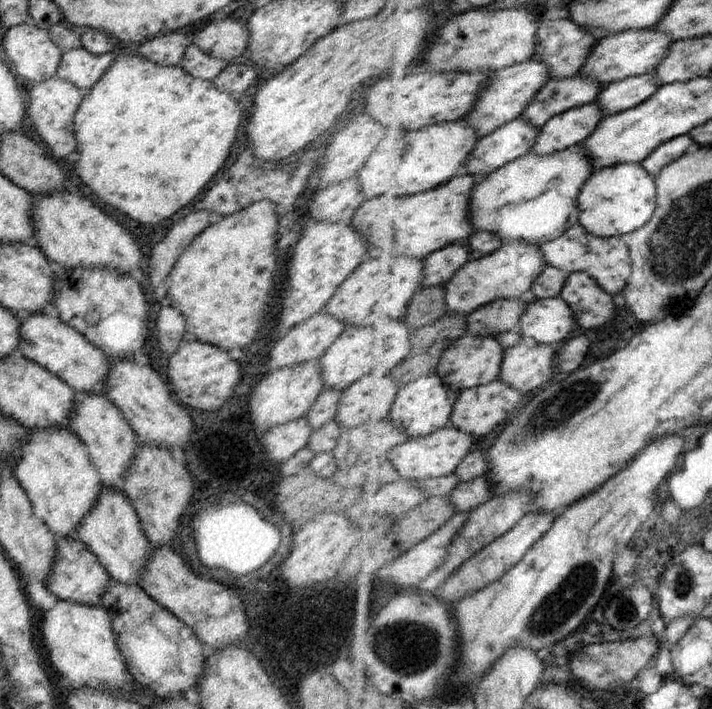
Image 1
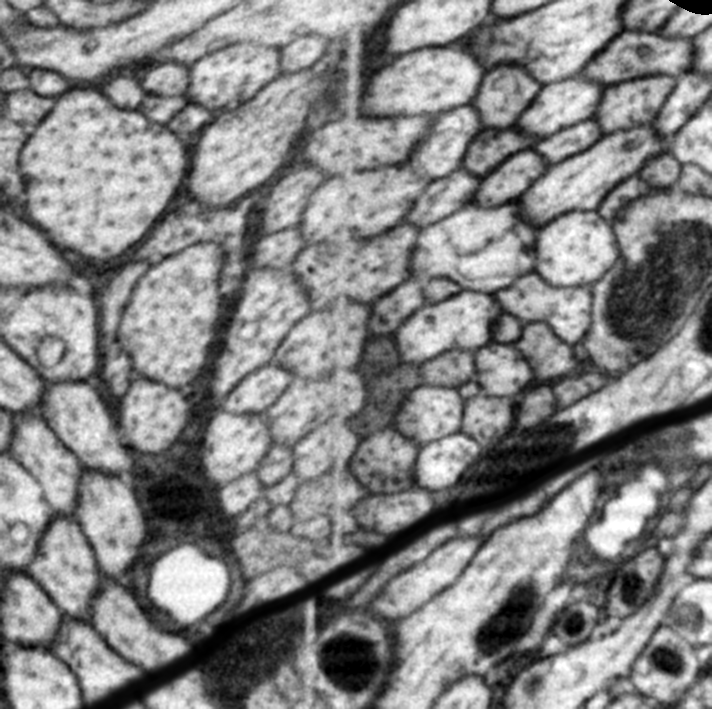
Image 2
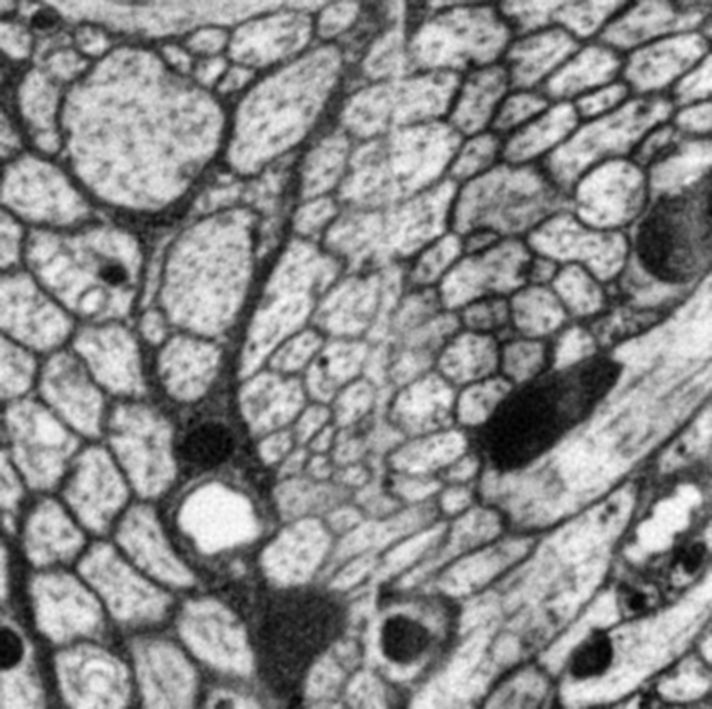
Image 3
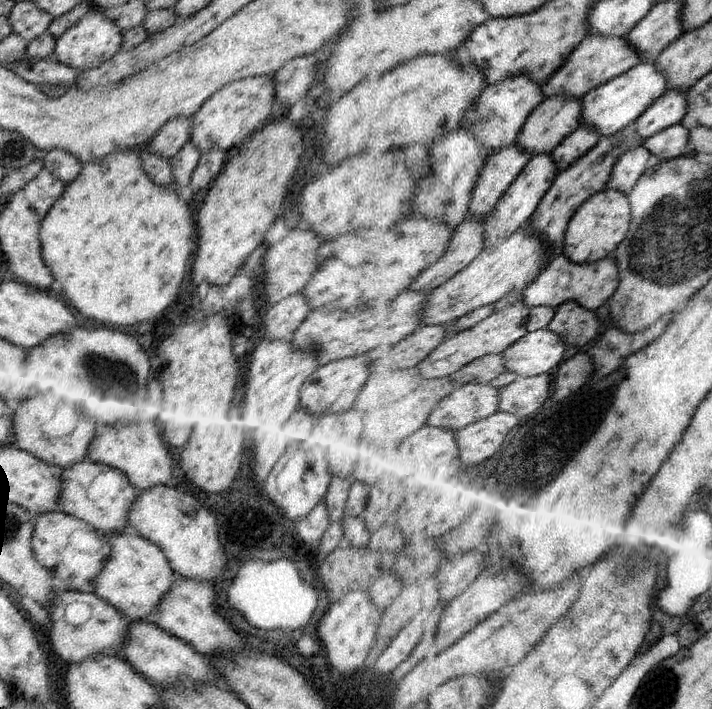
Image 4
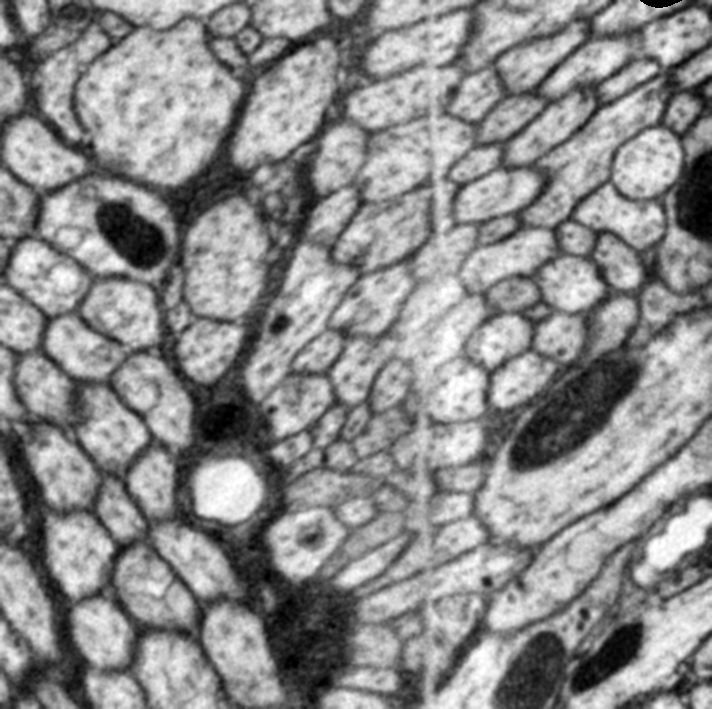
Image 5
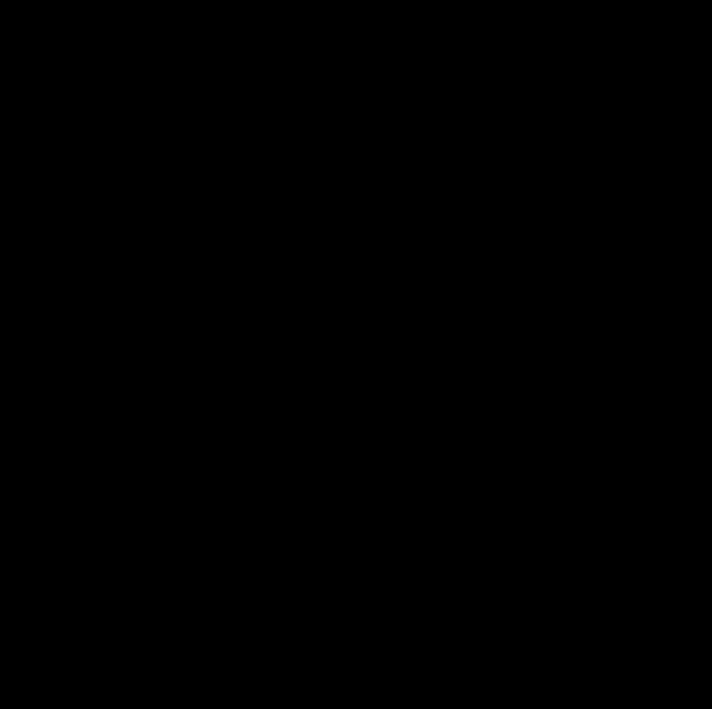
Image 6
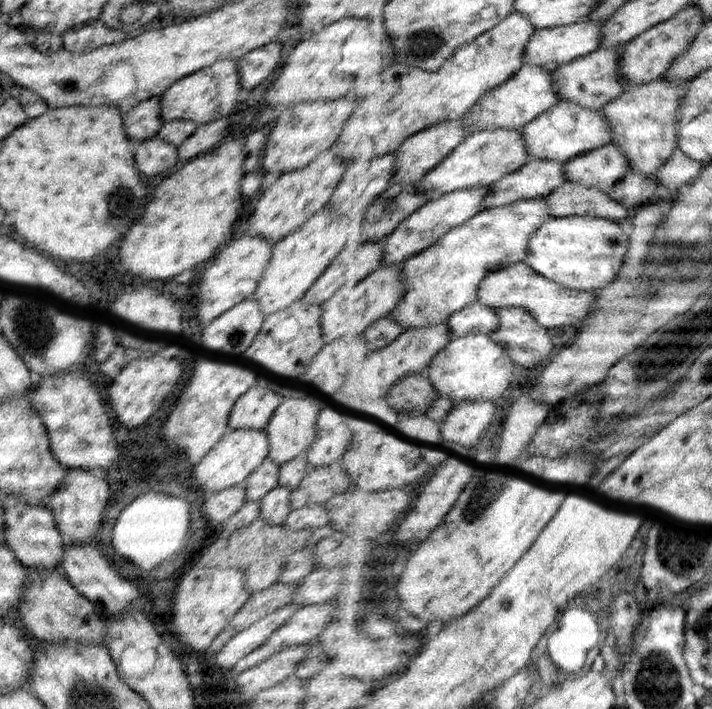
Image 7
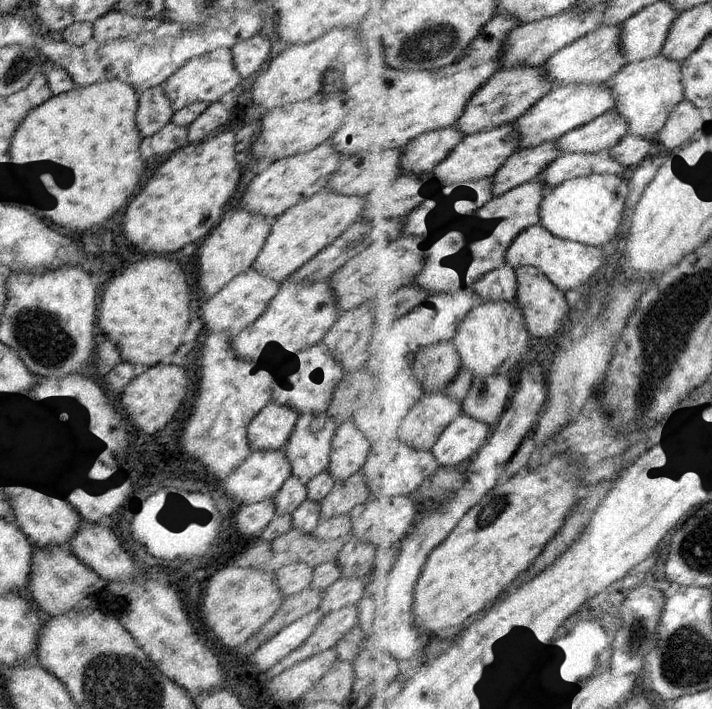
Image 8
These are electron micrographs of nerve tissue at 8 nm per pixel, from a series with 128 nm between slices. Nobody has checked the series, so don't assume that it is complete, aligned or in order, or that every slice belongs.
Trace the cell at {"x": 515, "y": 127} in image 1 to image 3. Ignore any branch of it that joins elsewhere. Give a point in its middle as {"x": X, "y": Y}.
{"x": 482, "y": 152}

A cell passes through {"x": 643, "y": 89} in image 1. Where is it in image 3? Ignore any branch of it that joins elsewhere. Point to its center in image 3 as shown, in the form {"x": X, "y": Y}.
{"x": 594, "y": 106}

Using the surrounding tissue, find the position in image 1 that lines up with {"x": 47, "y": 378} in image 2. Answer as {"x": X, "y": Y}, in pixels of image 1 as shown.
{"x": 89, "y": 337}

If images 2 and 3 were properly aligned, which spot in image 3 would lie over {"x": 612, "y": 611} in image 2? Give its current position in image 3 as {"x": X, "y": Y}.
{"x": 673, "y": 586}

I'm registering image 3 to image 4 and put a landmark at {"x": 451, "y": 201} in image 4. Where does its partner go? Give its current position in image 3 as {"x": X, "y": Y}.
{"x": 462, "y": 120}

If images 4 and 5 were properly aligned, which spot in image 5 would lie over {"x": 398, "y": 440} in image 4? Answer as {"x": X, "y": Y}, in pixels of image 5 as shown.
{"x": 437, "y": 364}

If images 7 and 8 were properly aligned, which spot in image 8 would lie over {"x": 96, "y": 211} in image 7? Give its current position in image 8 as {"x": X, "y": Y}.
{"x": 115, "y": 186}

